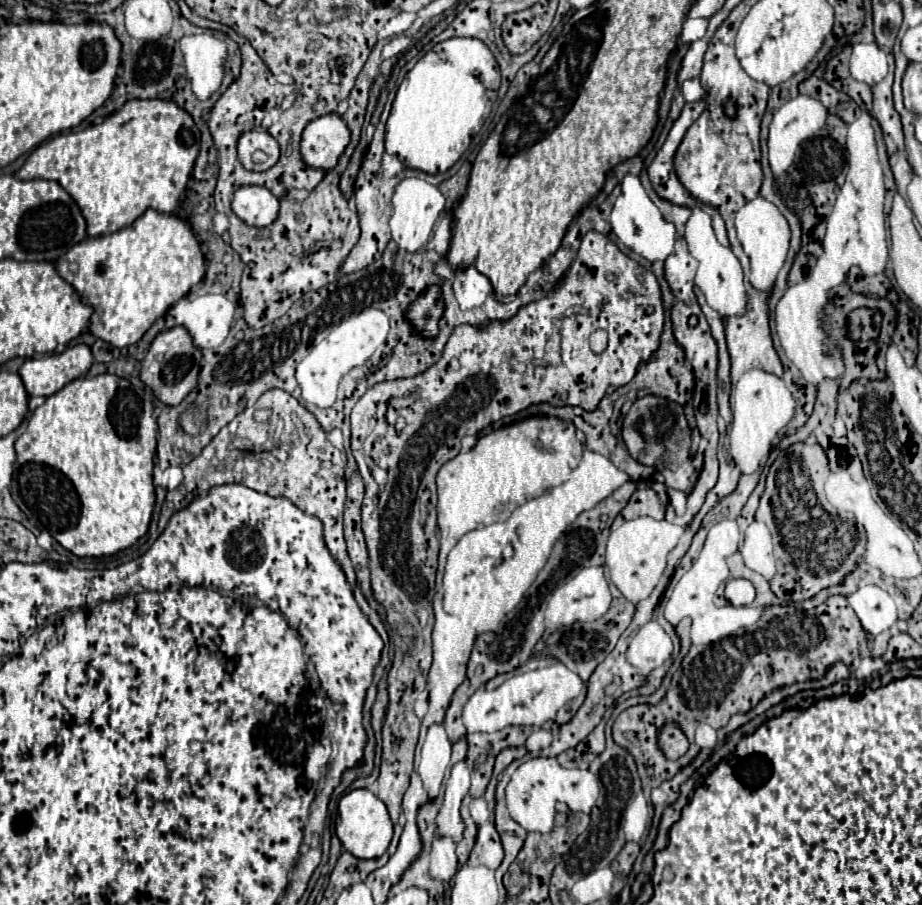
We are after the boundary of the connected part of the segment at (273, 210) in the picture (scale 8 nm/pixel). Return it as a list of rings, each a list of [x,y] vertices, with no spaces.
[[[240,186],[232,196],[234,214],[248,226],[268,226],[278,216],[278,200],[264,186]]]

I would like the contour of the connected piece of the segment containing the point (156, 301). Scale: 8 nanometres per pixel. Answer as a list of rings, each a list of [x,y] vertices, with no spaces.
[[[148,210],[134,224],[114,234],[72,246],[58,258],[56,270],[72,284],[80,300],[94,308],[90,332],[116,348],[124,348],[136,344],[156,318],[164,316],[174,302],[204,278],[206,264],[200,244],[184,220]]]

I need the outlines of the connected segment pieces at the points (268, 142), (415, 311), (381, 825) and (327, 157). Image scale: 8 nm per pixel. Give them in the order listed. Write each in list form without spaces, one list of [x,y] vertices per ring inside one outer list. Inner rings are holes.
[[[250,130],[250,132],[244,132],[244,134],[238,138],[238,160],[242,162],[242,166],[244,166],[246,170],[254,170],[254,172],[268,170],[270,166],[274,166],[274,164],[278,162],[278,156],[280,156],[278,142],[276,142],[266,130]],[[254,150],[266,152],[266,156],[268,156],[266,162],[254,164],[254,162],[252,162]]]
[[[432,286],[410,306],[410,322],[414,322],[416,330],[422,332],[424,336],[434,336],[438,334],[438,318],[442,316],[442,302],[440,302],[440,288]]]
[[[368,788],[350,790],[338,802],[338,818],[336,818],[336,834],[346,850],[350,850],[356,858],[378,858],[386,852],[392,840],[392,822],[386,810],[386,804],[374,796]]]
[[[326,114],[312,120],[300,140],[300,154],[306,166],[316,170],[332,170],[338,156],[350,142],[350,130],[340,116]]]

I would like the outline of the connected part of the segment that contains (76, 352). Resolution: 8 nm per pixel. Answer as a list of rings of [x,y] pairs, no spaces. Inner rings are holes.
[[[86,344],[66,348],[62,354],[26,360],[18,374],[30,396],[52,396],[68,382],[84,376],[94,362],[92,350]]]

